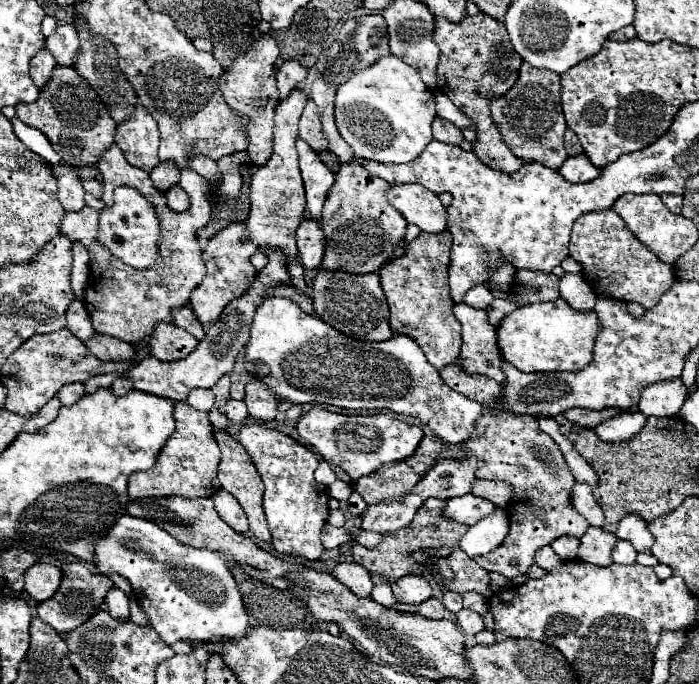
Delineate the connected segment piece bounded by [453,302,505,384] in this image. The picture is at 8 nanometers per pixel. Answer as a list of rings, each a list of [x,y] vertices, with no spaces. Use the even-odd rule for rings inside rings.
[[[455,304],[453,306],[453,314],[455,318],[461,322],[463,326],[463,346],[461,346],[461,354],[459,354],[459,364],[463,368],[465,374],[483,374],[493,378],[499,384],[505,384],[505,374],[503,374],[503,360],[499,356],[497,350],[497,336],[495,336],[495,328],[487,322],[487,312],[485,310],[477,310],[471,308],[467,304]]]

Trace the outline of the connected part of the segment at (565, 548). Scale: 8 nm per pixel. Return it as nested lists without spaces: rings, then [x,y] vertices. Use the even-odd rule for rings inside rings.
[[[561,536],[557,538],[551,548],[557,552],[557,556],[567,562],[567,560],[573,560],[577,556],[577,548],[579,548],[579,540],[573,538],[573,536]]]

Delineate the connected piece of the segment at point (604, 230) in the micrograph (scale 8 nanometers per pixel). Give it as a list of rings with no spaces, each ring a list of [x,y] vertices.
[[[611,208],[585,214],[573,224],[569,256],[581,264],[583,278],[597,296],[607,294],[615,300],[633,300],[645,308],[653,308],[675,278],[673,266],[663,264],[655,252],[643,248],[621,216]]]

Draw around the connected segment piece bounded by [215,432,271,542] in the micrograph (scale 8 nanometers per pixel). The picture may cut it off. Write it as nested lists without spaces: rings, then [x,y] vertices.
[[[215,432],[215,440],[221,448],[221,462],[219,462],[221,488],[237,498],[237,502],[241,504],[241,508],[245,510],[245,514],[249,518],[249,528],[251,528],[253,536],[263,540],[263,542],[271,542],[271,534],[269,534],[269,528],[267,528],[265,512],[263,512],[263,480],[257,474],[257,470],[253,468],[253,462],[249,460],[249,454],[245,452],[245,448],[237,440],[231,438],[229,432]]]

